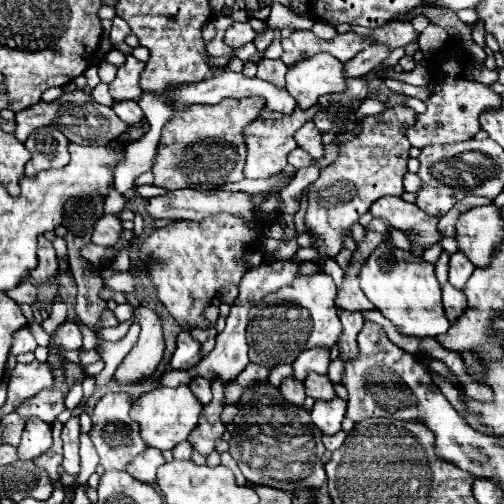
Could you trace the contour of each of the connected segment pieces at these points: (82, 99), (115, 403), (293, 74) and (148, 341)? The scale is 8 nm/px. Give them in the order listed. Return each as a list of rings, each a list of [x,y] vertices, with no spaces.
[[[76,90],[72,94],[64,94],[62,98],[54,102],[38,102],[22,112],[16,114],[16,138],[20,142],[26,142],[28,134],[40,126],[54,126],[58,128],[70,142],[84,144],[84,146],[104,146],[110,140],[118,138],[128,130],[128,124],[116,116],[116,112],[110,106],[102,106],[96,100],[92,100],[84,90]]]
[[[110,392],[96,404],[96,408],[90,416],[92,418],[90,438],[98,450],[100,466],[104,470],[110,470],[110,468],[124,470],[126,464],[130,464],[130,460],[134,460],[134,456],[138,456],[140,452],[146,450],[146,444],[142,444],[142,436],[138,432],[138,424],[134,424],[134,420],[130,420],[130,408],[132,408],[132,398],[126,392]]]
[[[326,52],[300,60],[286,72],[286,90],[302,110],[314,106],[320,96],[342,92],[342,88],[346,88],[342,64]]]
[[[138,306],[134,308],[132,320],[140,324],[142,332],[134,348],[128,352],[128,356],[120,362],[120,366],[114,372],[114,380],[120,384],[150,380],[164,354],[164,336],[160,318],[152,314],[152,310],[142,310],[142,306]]]

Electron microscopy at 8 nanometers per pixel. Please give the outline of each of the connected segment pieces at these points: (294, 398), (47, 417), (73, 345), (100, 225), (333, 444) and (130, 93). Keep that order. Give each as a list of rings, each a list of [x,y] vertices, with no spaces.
[[[288,376],[288,378],[282,380],[282,384],[280,384],[280,394],[282,394],[286,400],[294,402],[294,404],[302,404],[304,398],[306,398],[306,394],[304,394],[304,384],[302,384],[298,378],[294,378],[294,376]]]
[[[58,388],[58,392],[40,392],[38,396],[26,400],[26,404],[16,408],[16,412],[24,420],[28,420],[30,416],[36,416],[36,418],[40,418],[46,424],[52,424],[62,410],[64,410],[62,388]]]
[[[66,320],[52,332],[52,344],[56,344],[60,350],[80,350],[82,348],[80,328],[72,320]]]
[[[104,214],[104,216],[96,222],[96,226],[94,226],[94,232],[92,232],[90,242],[92,242],[92,244],[98,244],[98,246],[112,248],[112,246],[118,244],[120,232],[122,232],[120,218],[118,218],[118,216],[112,216],[112,214]]]
[[[338,432],[338,434],[332,434],[332,436],[322,436],[322,442],[324,442],[324,446],[326,446],[326,450],[330,450],[330,452],[334,452],[336,448],[340,448],[342,444],[344,444],[344,438],[346,438],[348,434],[346,432]]]
[[[128,56],[126,64],[118,68],[116,78],[110,82],[110,94],[118,100],[138,100],[142,90],[138,88],[138,76],[142,72],[142,62],[138,62],[134,56]]]

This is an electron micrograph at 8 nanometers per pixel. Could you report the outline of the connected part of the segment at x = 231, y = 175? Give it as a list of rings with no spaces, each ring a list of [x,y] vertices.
[[[252,96],[246,100],[222,100],[218,104],[190,104],[188,108],[176,112],[172,120],[162,128],[158,142],[158,154],[152,166],[154,184],[164,190],[196,188],[212,190],[224,182],[238,182],[244,178],[246,146],[242,128],[256,120],[262,112],[262,98]]]

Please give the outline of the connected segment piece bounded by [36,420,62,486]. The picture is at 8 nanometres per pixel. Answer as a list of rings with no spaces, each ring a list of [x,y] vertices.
[[[56,420],[52,424],[52,436],[54,436],[54,444],[50,448],[50,452],[44,452],[44,456],[36,462],[38,466],[46,468],[50,472],[50,476],[54,476],[54,486],[60,486],[60,476],[56,476],[60,464],[62,464],[62,440],[60,440],[60,430],[62,424]]]

